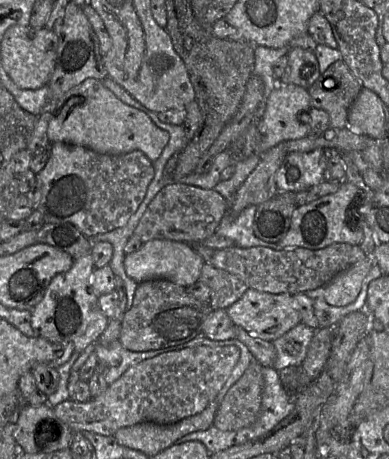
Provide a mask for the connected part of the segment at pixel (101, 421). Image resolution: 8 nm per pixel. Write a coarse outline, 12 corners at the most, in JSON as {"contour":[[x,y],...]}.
{"contour":[[236,346],[130,367],[100,396],[53,412],[72,432],[174,424],[216,399]]}

